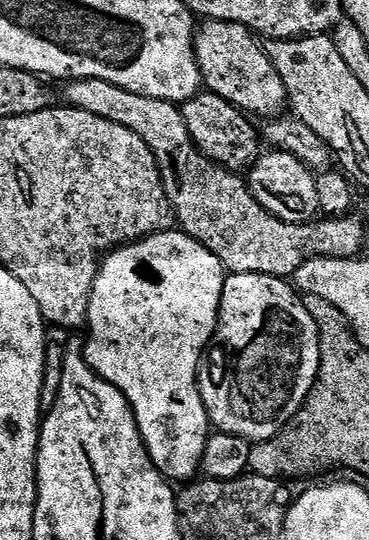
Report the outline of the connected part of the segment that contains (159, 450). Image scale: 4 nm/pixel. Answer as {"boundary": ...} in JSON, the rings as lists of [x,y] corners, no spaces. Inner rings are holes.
{"boundary":[[[169,230],[159,232],[153,236],[145,236],[134,244],[125,244],[124,247],[115,249],[103,257],[100,264],[100,272],[92,287],[92,297],[88,303],[88,340],[83,341],[84,357],[90,367],[99,374],[101,380],[113,384],[126,398],[126,402],[132,407],[132,413],[136,419],[136,425],[140,431],[142,442],[148,451],[148,457],[154,462],[154,466],[169,482],[192,482],[197,479],[200,472],[202,454],[206,450],[206,442],[210,435],[210,421],[206,414],[206,406],[202,402],[198,377],[200,374],[200,360],[204,357],[212,337],[216,335],[216,325],[220,323],[220,299],[226,279],[224,263],[220,261],[206,246],[202,246],[194,238],[190,238],[183,230]]]}

